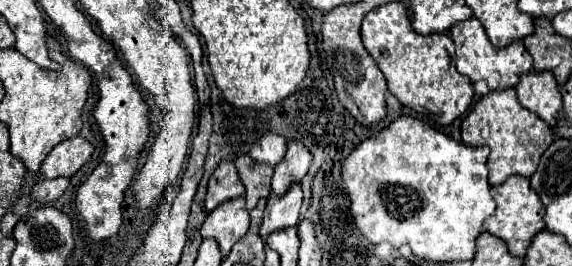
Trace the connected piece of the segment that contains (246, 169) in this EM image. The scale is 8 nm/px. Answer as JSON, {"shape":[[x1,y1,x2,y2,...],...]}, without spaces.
{"shape":[[240,155,240,159,236,159,236,169,246,187,246,209,252,211,260,197,270,195,270,181,274,169,268,167,266,163,252,161,250,155]]}

